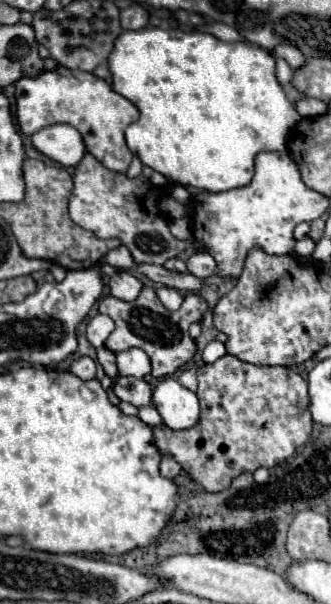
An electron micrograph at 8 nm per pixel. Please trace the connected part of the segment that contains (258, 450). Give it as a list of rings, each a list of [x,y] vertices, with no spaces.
[[[223,355],[215,363],[207,363],[197,369],[199,389],[197,399],[201,405],[199,421],[191,429],[173,431],[165,425],[151,427],[153,439],[151,443],[157,447],[161,455],[171,455],[187,477],[199,483],[207,493],[219,493],[229,489],[231,481],[249,471],[253,473],[259,467],[275,467],[283,463],[287,457],[295,453],[299,445],[303,445],[313,431],[313,417],[309,411],[309,393],[307,381],[289,367],[263,367],[239,361],[233,355]]]

